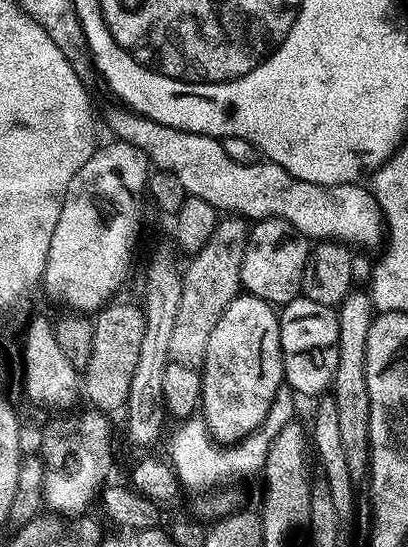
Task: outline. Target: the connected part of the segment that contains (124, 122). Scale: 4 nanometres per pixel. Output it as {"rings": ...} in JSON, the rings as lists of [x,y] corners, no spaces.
{"rings":[[[115,106],[107,116],[111,136],[124,140],[147,155],[158,171],[177,174],[188,196],[196,196],[223,214],[234,214],[248,222],[280,216],[302,236],[315,242],[338,242],[355,250],[370,250],[384,243],[383,211],[370,187],[354,184],[314,184],[297,179],[270,162],[238,164],[225,154],[216,137],[196,132],[178,132],[140,116],[126,106]]]}

